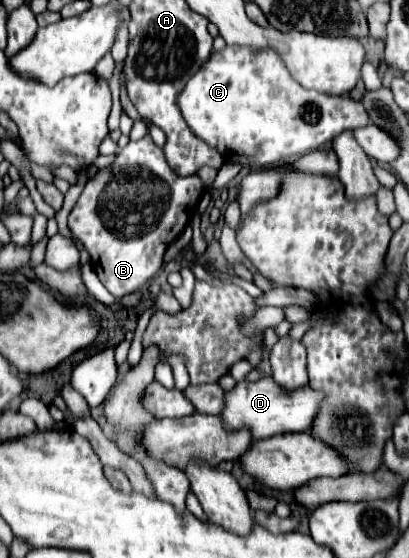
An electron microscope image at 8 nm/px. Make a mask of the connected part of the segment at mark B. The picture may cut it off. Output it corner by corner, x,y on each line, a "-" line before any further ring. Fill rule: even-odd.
145,135
139,141
129,141
107,169
101,169
95,179
87,181
77,205
69,213
69,229
77,239
81,239
81,243
89,251
91,265
105,289
121,299
143,287
151,277
155,277
155,273
163,265
165,249
183,233
203,193
203,181
197,175
179,177
171,173
171,167
163,157
163,149
159,149
153,139

